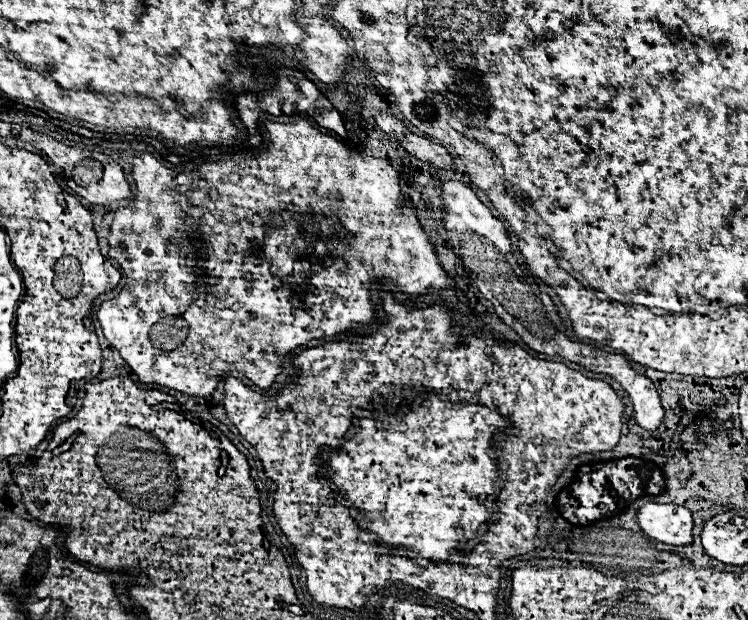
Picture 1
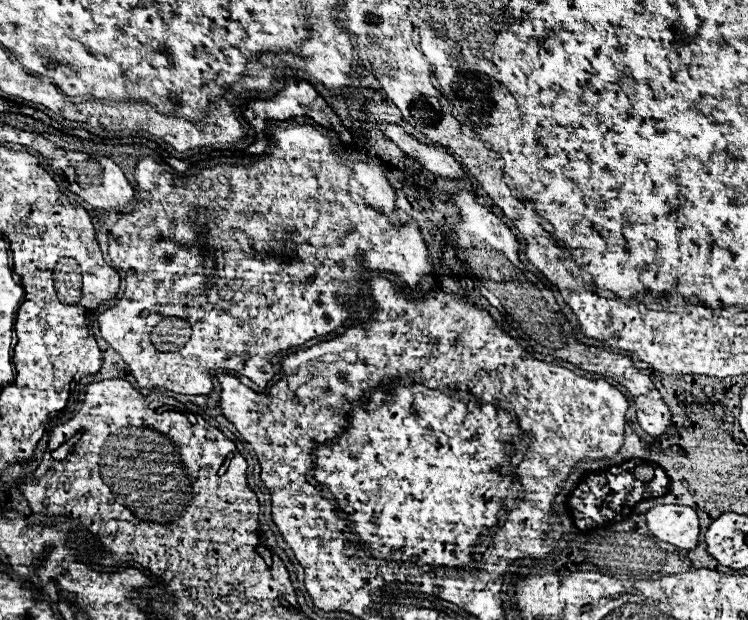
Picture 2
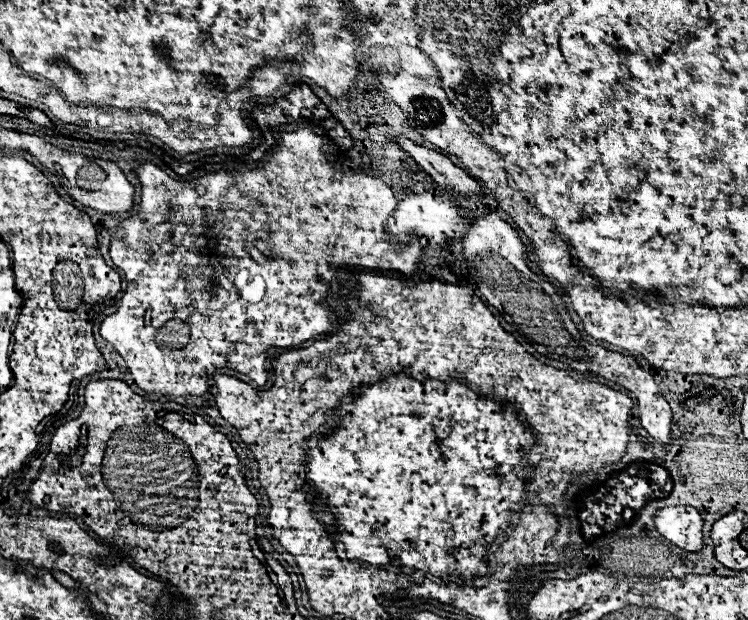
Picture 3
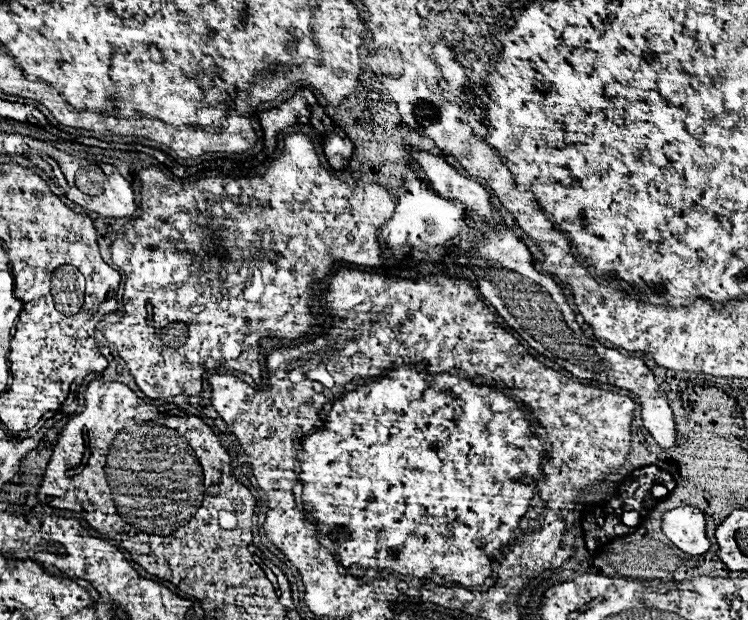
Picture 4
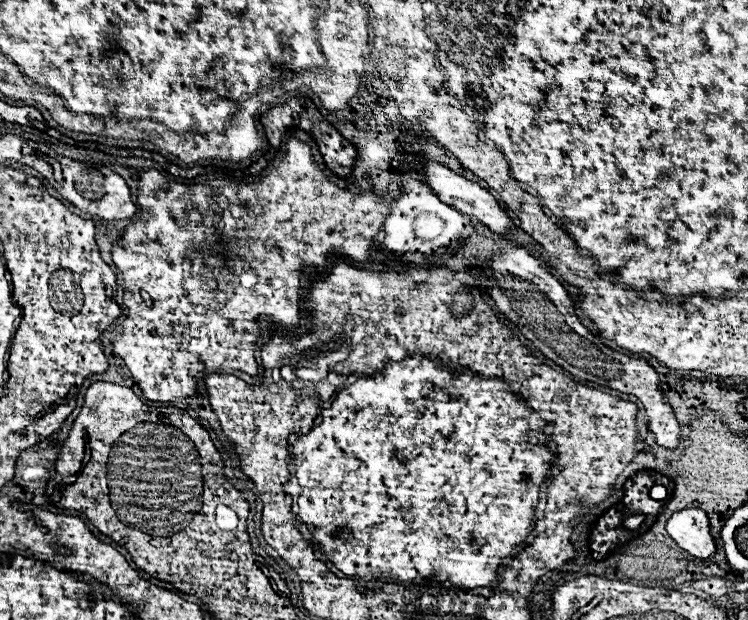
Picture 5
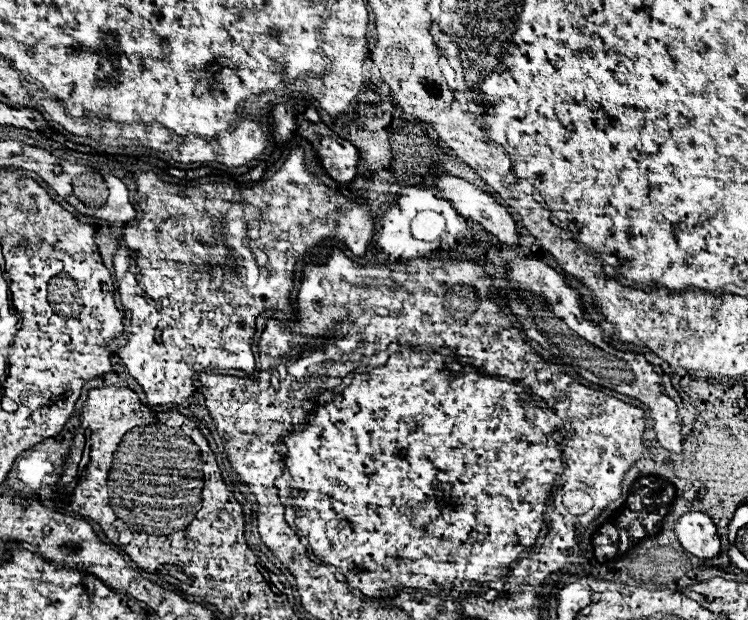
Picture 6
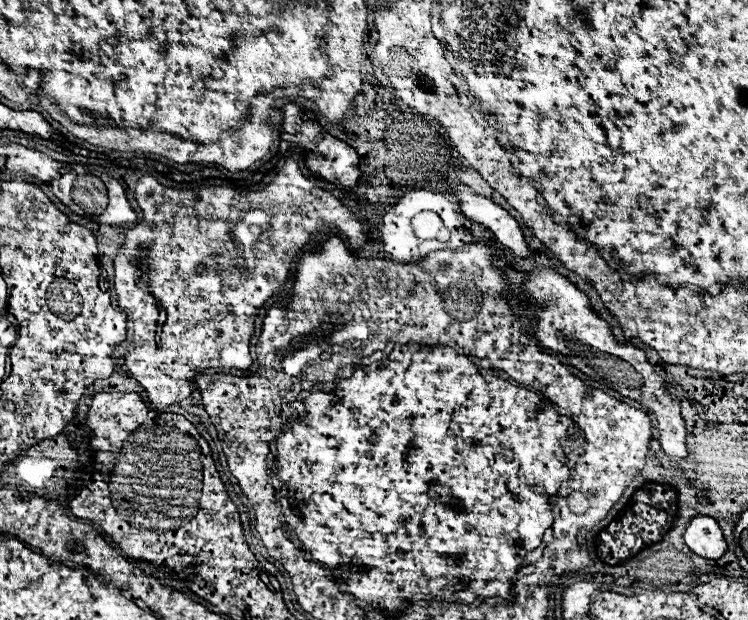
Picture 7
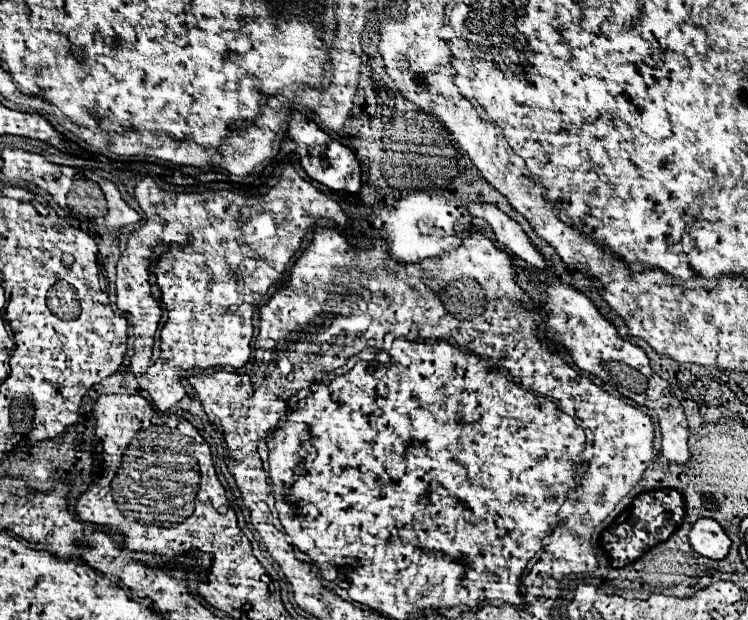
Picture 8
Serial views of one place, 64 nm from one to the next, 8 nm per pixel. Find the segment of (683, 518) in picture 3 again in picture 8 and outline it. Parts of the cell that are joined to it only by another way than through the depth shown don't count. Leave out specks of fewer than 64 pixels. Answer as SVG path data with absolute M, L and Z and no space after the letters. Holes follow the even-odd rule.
M700 518L692 526L688 540L698 554L712 558L712 560L726 558L732 546L732 540L726 536L724 528L712 518Z

